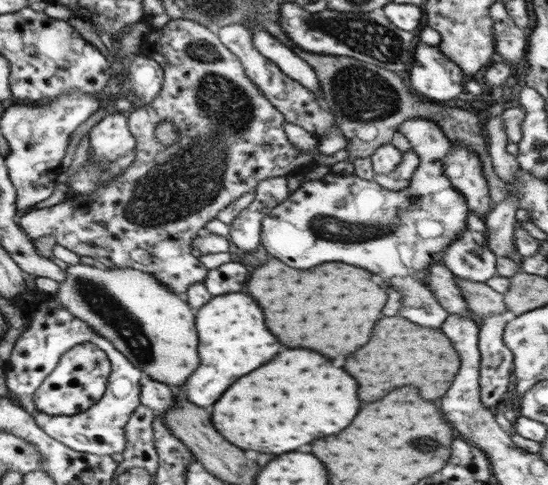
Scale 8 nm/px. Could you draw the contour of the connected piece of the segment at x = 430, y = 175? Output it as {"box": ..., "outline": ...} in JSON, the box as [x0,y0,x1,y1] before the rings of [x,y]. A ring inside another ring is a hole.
{"box":[259,118,469,329],"outline":[[[410,118],[399,123],[397,131],[406,137],[409,149],[419,159],[418,167],[412,172],[406,187],[392,191],[378,185],[373,179],[365,180],[354,173],[327,173],[316,180],[302,181],[297,190],[261,219],[259,243],[272,257],[294,269],[310,269],[322,261],[340,261],[348,265],[356,263],[356,267],[362,267],[380,279],[386,279],[388,285],[400,289],[404,295],[398,311],[400,317],[422,327],[438,329],[449,313],[442,309],[432,292],[425,288],[422,293],[420,287],[427,277],[427,267],[431,263],[442,264],[443,251],[464,231],[469,211],[464,196],[452,187],[443,174],[442,161],[451,150],[451,143],[438,124],[426,118]],[[404,269],[408,269],[413,278],[420,281],[420,285],[404,285]]]}

